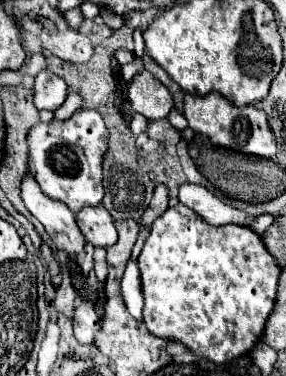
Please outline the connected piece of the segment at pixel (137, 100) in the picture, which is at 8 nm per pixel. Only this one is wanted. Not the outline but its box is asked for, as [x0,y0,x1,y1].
[128,70,174,120]

